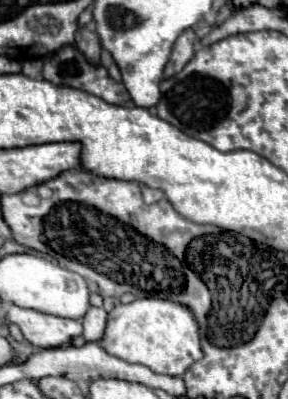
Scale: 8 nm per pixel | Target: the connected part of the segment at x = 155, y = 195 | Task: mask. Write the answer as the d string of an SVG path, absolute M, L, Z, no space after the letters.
M143 185L141 191L143 191L143 201L145 201L147 205L153 205L153 203L165 199L165 193L163 193L161 189L151 189L151 187L145 187L145 185Z

